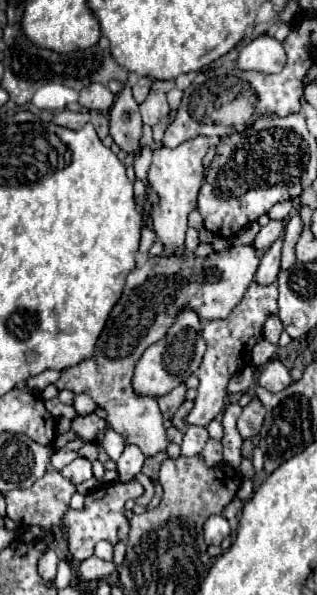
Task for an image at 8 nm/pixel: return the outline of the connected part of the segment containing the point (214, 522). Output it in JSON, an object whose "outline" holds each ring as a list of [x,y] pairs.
{"outline":[[[211,516],[205,522],[205,540],[207,544],[221,544],[231,534],[231,526],[223,516]]]}

